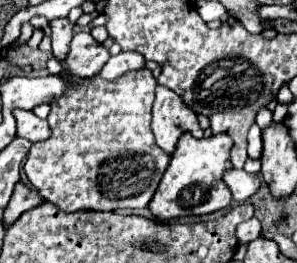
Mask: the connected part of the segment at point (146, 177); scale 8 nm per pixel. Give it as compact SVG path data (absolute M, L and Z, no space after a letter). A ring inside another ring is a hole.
M141 69L137 73L127 73L125 77L119 77L117 81L93 81L93 85L81 85L79 89L71 89L71 93L65 93L63 99L51 103L51 113L47 117L49 127L51 127L51 137L47 141L39 141L31 147L25 163L25 175L29 183L41 193L41 197L61 211L79 211L79 209L95 209L95 211L115 211L115 209L125 209L125 207L147 207L167 165L169 165L169 155L155 143L153 133L151 133L151 105L155 101L155 77L151 75L149 69Z

